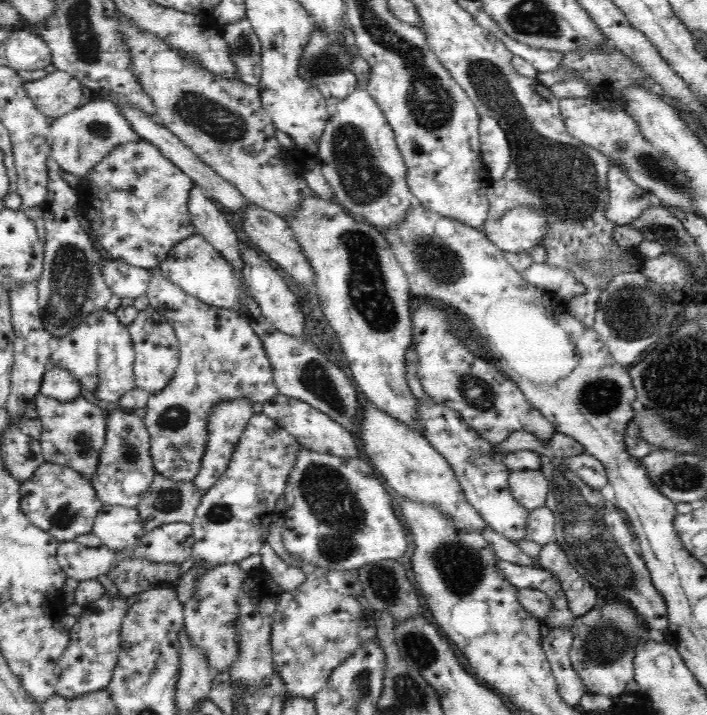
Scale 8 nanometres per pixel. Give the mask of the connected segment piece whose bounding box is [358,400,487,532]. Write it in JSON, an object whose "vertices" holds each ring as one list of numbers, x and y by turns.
{"vertices":[[369,400,367,405,361,408,358,421,364,452,380,470,386,484,394,488,402,498,422,504,436,504,437,510,445,514,458,530,482,532,486,528,487,522,467,501,454,469,423,434,382,412]]}

